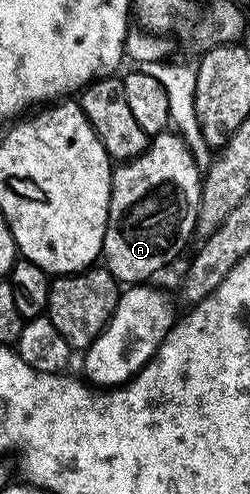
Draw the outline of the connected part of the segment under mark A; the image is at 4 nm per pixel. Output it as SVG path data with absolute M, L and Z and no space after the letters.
M173 130L152 137L149 145L133 160L126 160L114 167L107 230L103 238L103 264L118 285L132 286L148 281L148 276L163 271L184 250L185 243L194 239L197 211L201 209L202 179L202 169L198 168L185 139Z

